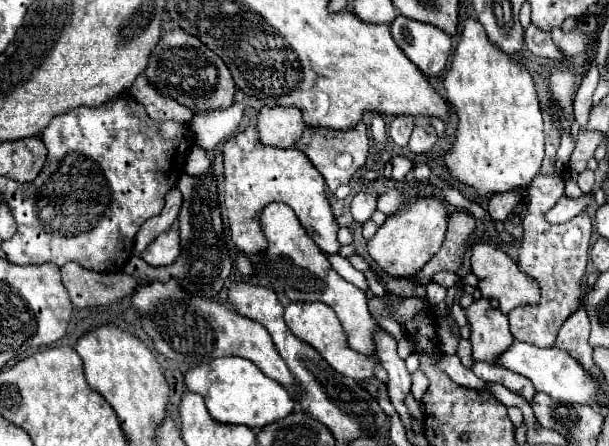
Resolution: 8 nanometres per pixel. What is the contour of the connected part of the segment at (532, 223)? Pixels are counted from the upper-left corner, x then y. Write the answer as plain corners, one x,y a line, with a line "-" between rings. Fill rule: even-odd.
550,174
550,176
536,176
528,188
528,212
522,222
524,226
524,240
518,252
518,266
528,276
536,278
540,284
542,296
540,304
536,306
518,306
510,310
510,330
516,340
530,342
540,348
554,346
556,336
564,320
578,310
580,306
580,282
586,272
588,264
588,244
592,236
592,220
586,212
580,212
574,220
566,224
548,224
544,222
544,212
550,210
556,200
564,194
566,176
564,174

